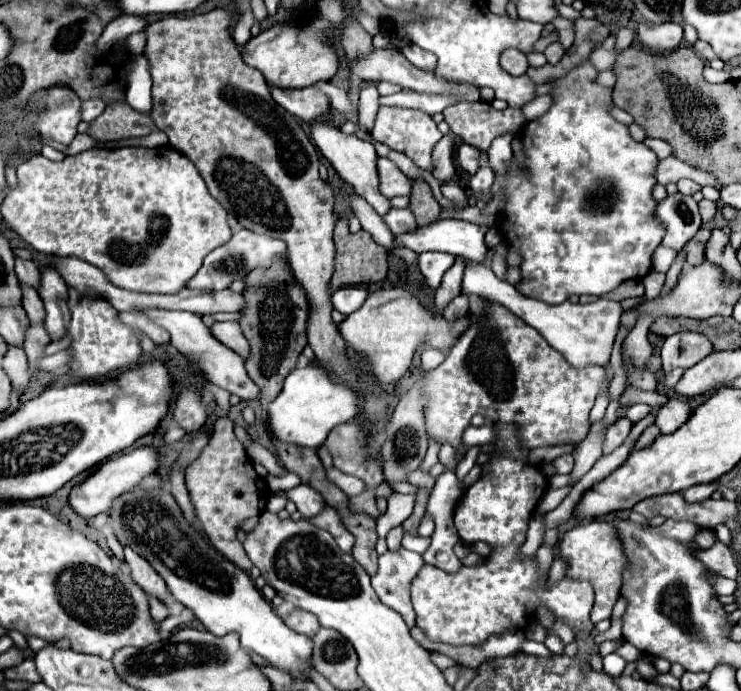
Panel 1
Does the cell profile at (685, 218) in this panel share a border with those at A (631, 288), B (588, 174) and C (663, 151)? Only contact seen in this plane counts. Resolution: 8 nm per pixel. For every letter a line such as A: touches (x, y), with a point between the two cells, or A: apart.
A: apart
B: touches (662, 222)
C: apart

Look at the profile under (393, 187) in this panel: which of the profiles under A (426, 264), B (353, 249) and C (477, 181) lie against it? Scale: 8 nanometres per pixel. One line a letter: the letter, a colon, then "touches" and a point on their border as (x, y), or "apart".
A: apart
B: apart
C: apart

